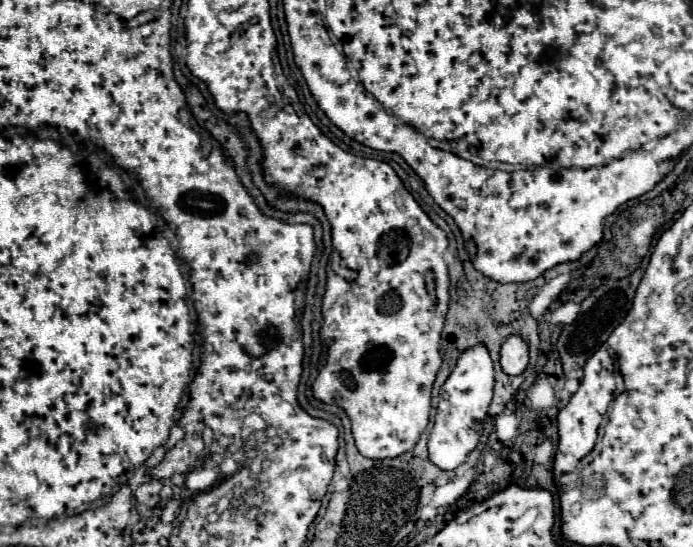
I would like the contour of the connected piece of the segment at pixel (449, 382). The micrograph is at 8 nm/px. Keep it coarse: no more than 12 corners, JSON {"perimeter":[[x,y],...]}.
{"perimeter":[[485,344],[461,352],[441,388],[429,460],[455,470],[493,398]]}

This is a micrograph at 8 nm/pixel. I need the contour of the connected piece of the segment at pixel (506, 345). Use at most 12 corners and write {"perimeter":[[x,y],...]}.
{"perimeter":[[511,334],[501,346],[501,366],[521,374],[529,364],[529,344]]}

